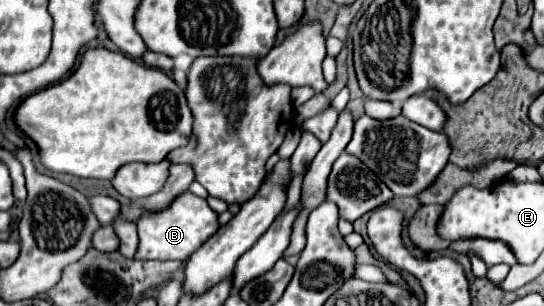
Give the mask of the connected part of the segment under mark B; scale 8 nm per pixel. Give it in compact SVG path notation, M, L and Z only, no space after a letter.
M185 192L167 208L167 212L161 212L161 216L143 216L137 224L139 230L139 252L135 258L139 260L179 260L185 262L195 250L199 250L217 230L219 230L219 214L209 208L207 200Z

